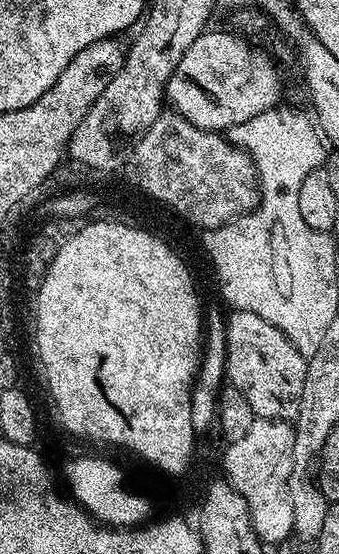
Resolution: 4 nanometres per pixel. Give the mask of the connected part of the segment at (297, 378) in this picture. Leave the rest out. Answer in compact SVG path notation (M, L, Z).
M233 311L231 315L226 320L225 373L227 383L231 387L237 388L239 392L246 393L253 413L260 415L261 412L268 419L265 421L275 421L272 419L280 415L291 417L299 406L299 399L302 398L303 382L306 381L307 359L288 341L286 334L282 334L282 330L278 330L278 326L258 318L258 314Z

